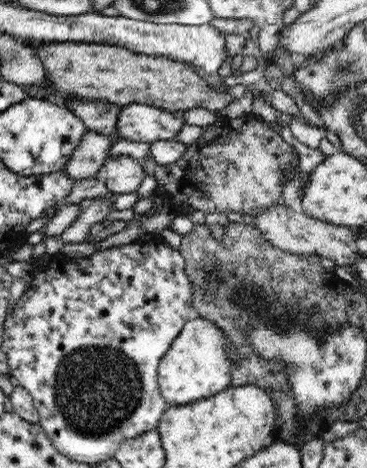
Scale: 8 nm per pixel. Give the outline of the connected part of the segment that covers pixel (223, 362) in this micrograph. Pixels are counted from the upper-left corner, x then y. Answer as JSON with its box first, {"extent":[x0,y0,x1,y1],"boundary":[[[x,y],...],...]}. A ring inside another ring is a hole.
{"extent":[158,317,233,405],"boundary":[[[200,317],[185,324],[163,356],[158,368],[159,390],[169,405],[189,404],[227,390],[233,370],[232,358],[227,355],[227,334],[211,320]]]}

